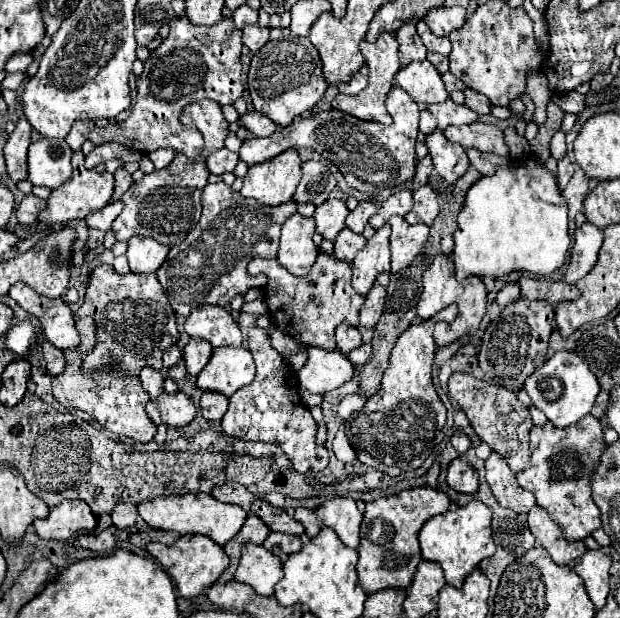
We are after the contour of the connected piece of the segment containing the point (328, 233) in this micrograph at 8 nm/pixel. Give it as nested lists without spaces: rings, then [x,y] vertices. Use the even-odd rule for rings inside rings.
[[[329,198],[325,204],[317,206],[317,210],[315,210],[313,218],[317,222],[317,232],[325,240],[335,240],[337,234],[345,228],[347,214],[349,214],[349,210],[347,210],[343,200]]]

